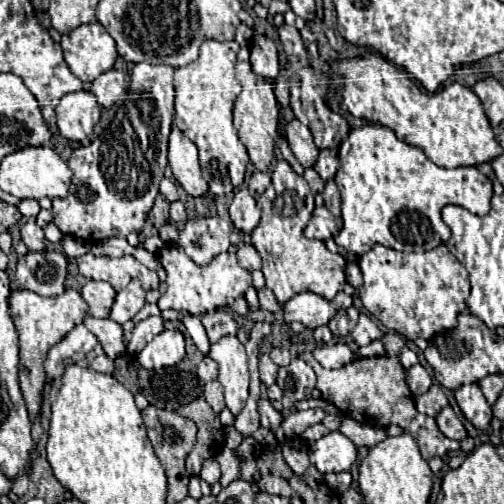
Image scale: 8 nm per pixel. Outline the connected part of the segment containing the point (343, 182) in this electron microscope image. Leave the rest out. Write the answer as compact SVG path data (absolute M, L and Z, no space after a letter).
M364 125L352 129L348 139L338 149L340 166L336 171L334 181L342 199L342 229L334 237L336 245L344 247L348 253L360 257L370 251L376 243L410 253L410 251L428 251L446 243L450 237L448 225L442 221L440 211L444 205L460 205L474 215L486 215L490 211L492 197L492 181L482 175L476 167L456 167L444 169L434 165L422 149L412 147L404 141L398 141L394 131L382 125Z

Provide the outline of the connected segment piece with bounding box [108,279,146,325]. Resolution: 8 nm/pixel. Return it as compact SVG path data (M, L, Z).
M132 279L126 289L116 293L116 299L114 299L114 305L112 305L108 317L112 321L124 325L126 321L130 321L144 307L144 303L146 303L144 295L146 295L146 291L140 287L140 281Z

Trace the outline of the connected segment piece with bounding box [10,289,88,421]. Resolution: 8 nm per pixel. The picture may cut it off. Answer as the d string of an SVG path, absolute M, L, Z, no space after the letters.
M14 289L10 293L10 315L14 319L16 331L20 335L20 389L30 413L30 419L34 421L40 411L40 391L44 387L44 359L52 345L56 345L66 333L70 333L76 325L82 323L84 315L88 313L88 305L84 303L82 295L76 289L66 289L58 297L40 297L34 291Z

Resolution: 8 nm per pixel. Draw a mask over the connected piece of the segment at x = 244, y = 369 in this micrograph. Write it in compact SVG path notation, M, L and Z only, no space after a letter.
M226 335L224 339L212 343L210 359L218 363L218 381L224 387L224 397L226 397L226 407L238 415L248 399L248 383L250 383L250 373L248 373L248 355L244 349L244 343L238 341L234 335Z

